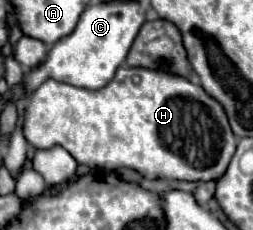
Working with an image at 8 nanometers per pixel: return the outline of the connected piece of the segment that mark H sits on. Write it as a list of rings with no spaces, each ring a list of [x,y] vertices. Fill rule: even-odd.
[[[117,69],[115,77],[101,89],[85,89],[85,87],[75,87],[75,85],[69,85],[69,83],[61,83],[61,81],[55,81],[55,79],[47,79],[45,83],[41,83],[29,97],[29,107],[25,107],[25,113],[23,113],[23,137],[27,139],[27,143],[31,147],[35,147],[37,151],[41,149],[51,149],[55,145],[61,145],[65,147],[77,163],[85,163],[93,169],[105,169],[105,171],[113,171],[117,167],[131,167],[131,169],[137,169],[143,177],[147,179],[157,179],[157,177],[171,177],[171,179],[181,179],[181,181],[209,181],[209,179],[219,179],[233,153],[235,153],[235,135],[231,133],[231,127],[227,123],[227,115],[223,111],[223,107],[211,99],[203,87],[199,85],[193,85],[191,81],[183,79],[183,77],[177,77],[177,75],[169,75],[169,73],[163,73],[163,71],[151,71],[151,69]],[[139,75],[139,85],[133,83],[133,77]]]

